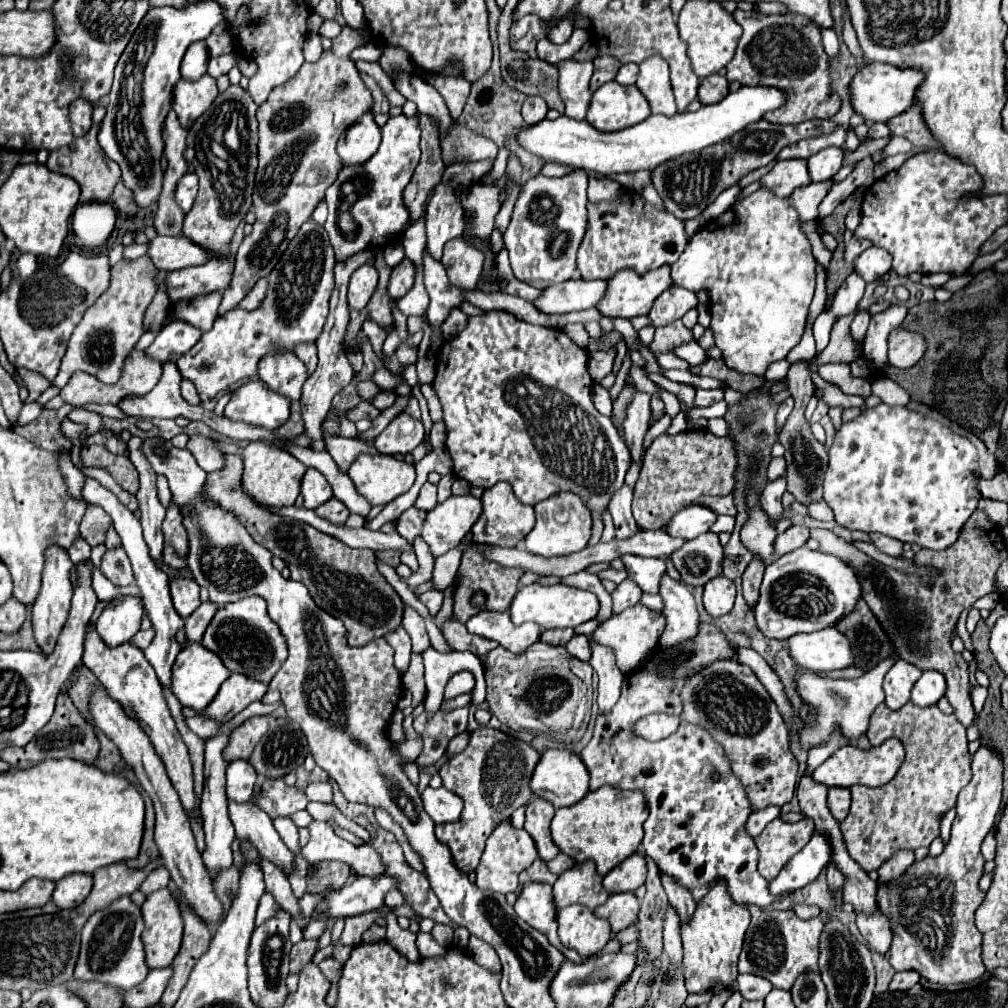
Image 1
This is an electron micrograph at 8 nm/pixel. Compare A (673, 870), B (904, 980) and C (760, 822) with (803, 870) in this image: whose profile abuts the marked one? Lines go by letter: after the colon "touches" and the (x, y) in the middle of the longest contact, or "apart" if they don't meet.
A: touches (771, 894)
B: apart
C: apart

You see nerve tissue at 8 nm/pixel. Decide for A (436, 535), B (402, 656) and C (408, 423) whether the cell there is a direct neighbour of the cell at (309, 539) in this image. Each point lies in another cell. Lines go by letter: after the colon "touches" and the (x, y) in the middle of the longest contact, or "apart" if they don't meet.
A: apart
B: touches (392, 630)
C: apart

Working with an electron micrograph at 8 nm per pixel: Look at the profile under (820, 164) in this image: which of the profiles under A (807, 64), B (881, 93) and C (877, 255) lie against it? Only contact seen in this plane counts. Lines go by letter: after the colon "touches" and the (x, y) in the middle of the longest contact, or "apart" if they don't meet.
A: apart
B: apart
C: apart

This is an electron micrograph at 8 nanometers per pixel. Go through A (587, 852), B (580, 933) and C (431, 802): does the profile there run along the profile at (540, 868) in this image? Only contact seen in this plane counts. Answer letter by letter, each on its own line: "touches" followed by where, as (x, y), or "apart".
A: apart
B: apart
C: apart

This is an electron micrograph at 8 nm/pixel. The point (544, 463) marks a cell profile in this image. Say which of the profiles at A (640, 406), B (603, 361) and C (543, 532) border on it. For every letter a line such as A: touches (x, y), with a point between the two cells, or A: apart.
A: touches (627, 446)
B: touches (587, 368)
C: touches (573, 493)

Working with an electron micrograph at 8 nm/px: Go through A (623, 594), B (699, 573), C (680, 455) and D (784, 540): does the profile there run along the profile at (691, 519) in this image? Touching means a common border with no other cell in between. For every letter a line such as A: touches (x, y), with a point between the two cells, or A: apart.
A: apart
B: touches (697, 536)
C: touches (675, 512)
D: apart

